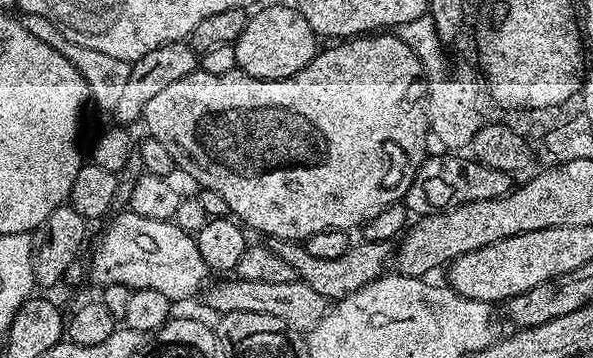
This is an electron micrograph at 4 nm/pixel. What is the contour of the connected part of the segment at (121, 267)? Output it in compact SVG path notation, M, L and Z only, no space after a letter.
M129 211L119 212L114 218L90 253L88 277L98 287L123 285L129 289L151 289L168 295L171 303L178 303L207 284L208 270L204 259L200 259L197 240L179 225L173 221L144 219L144 215Z

